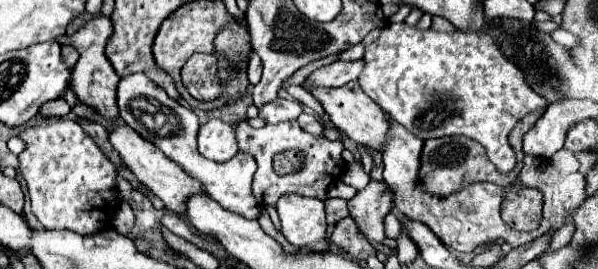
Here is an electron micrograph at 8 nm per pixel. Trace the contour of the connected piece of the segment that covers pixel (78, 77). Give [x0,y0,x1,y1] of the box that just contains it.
[56,16,118,120]

